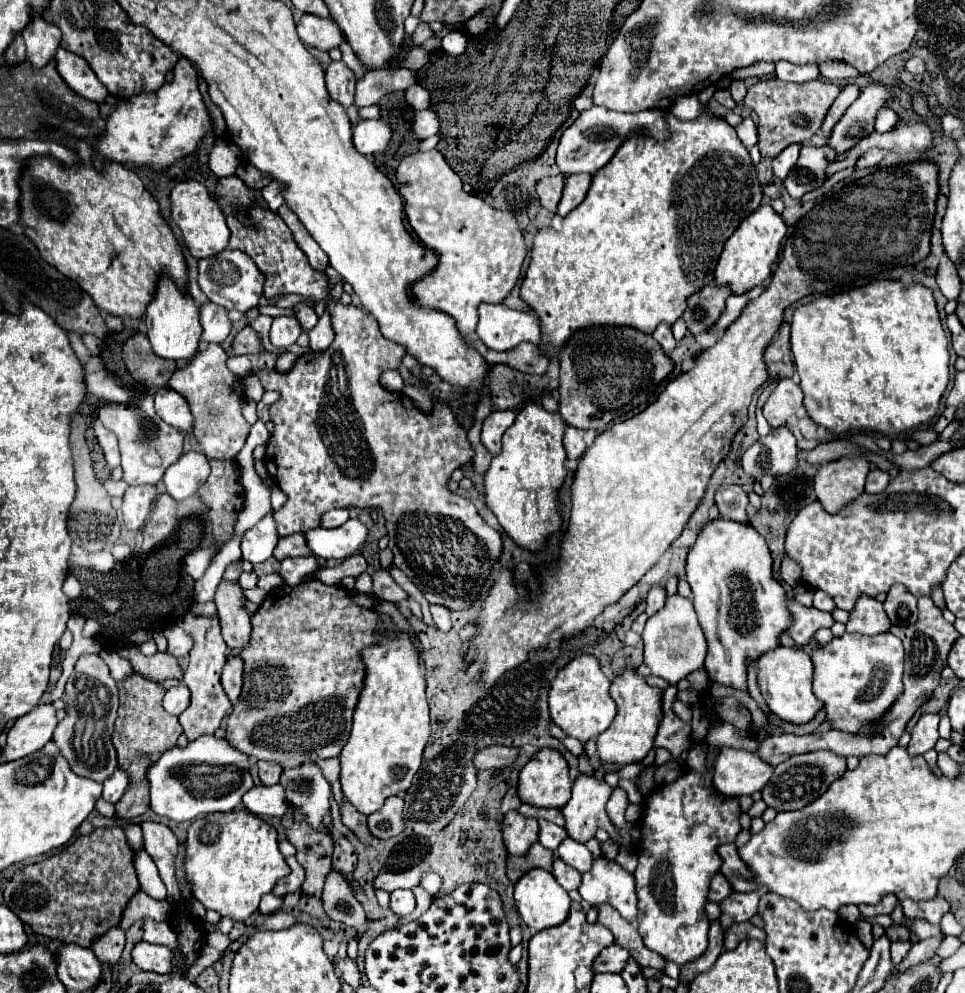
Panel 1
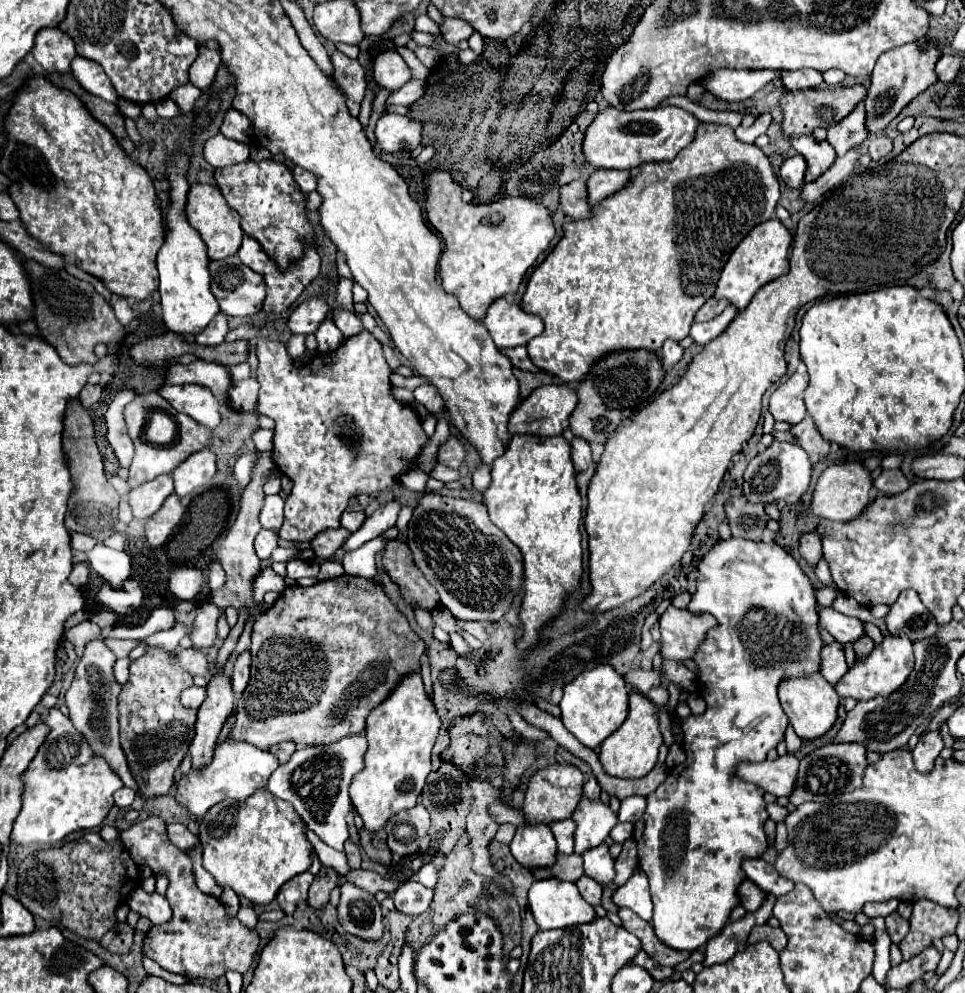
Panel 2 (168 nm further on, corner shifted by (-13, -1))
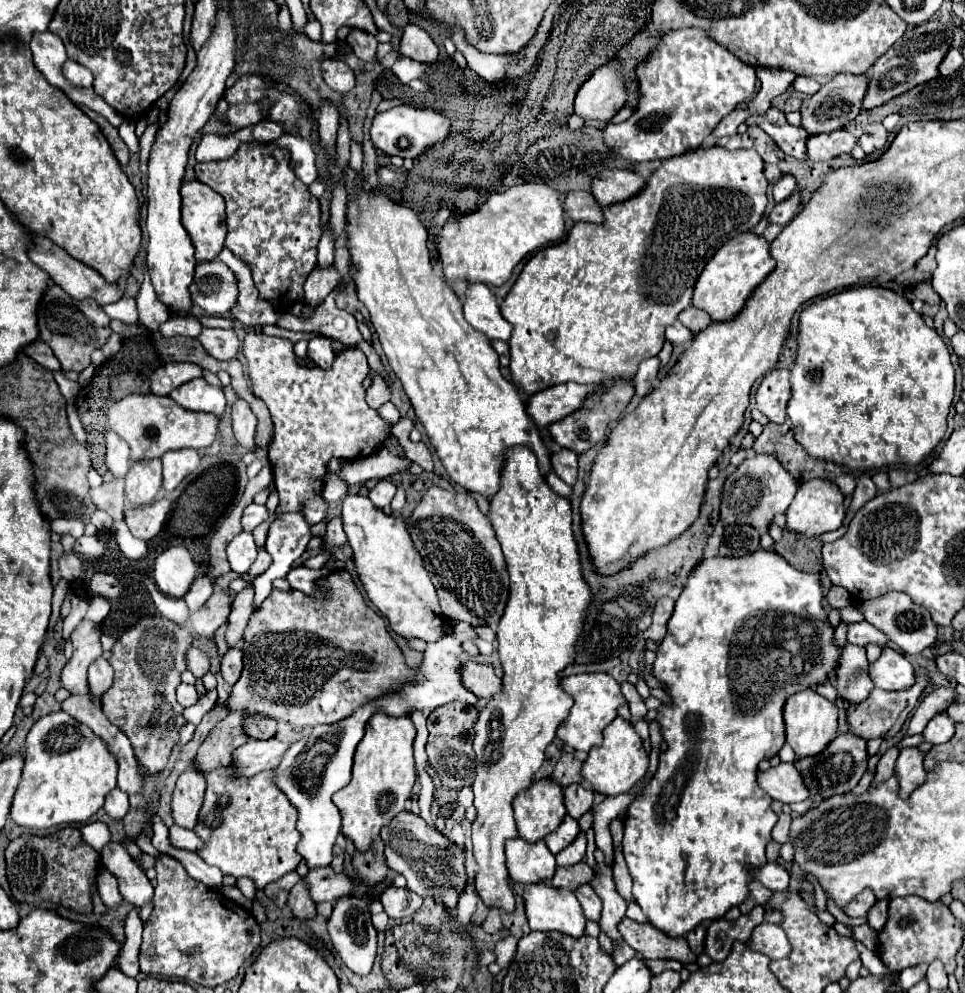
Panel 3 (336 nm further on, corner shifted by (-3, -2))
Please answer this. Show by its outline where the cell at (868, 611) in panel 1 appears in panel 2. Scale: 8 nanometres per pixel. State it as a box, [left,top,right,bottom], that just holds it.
[854,635,874,659]

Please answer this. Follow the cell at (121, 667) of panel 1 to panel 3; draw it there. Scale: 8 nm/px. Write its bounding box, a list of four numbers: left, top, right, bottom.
[88,658,114,696]

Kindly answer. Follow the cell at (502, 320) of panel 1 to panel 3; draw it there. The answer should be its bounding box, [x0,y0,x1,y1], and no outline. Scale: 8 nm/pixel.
[464,284,512,342]

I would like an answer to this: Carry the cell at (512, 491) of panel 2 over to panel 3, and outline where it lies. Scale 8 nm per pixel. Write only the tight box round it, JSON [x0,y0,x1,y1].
[472,446,590,912]

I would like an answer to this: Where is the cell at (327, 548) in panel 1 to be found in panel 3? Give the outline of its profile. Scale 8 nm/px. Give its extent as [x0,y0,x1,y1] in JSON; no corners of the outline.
[368,480,396,508]

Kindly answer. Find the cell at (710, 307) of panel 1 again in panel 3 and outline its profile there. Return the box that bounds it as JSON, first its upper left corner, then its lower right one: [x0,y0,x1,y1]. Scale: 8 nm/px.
[678,308,712,334]

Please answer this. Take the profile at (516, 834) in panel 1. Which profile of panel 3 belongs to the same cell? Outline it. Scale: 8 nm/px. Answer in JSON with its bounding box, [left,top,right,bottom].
[506,838,556,886]

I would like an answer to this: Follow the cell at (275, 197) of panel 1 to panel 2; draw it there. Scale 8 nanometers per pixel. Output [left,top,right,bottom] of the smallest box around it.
[292,167,316,195]

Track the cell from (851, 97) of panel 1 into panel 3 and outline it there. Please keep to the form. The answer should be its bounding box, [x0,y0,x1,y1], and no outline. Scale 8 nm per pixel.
[806,130,856,160]

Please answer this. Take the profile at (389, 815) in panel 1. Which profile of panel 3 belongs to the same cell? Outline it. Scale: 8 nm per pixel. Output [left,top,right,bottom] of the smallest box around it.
[380,812,470,908]

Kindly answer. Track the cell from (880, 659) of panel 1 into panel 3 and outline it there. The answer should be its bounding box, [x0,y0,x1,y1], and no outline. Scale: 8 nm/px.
[870,648,916,690]

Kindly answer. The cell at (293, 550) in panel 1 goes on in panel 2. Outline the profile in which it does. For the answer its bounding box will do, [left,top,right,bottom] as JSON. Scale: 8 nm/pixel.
[310,529,350,559]

